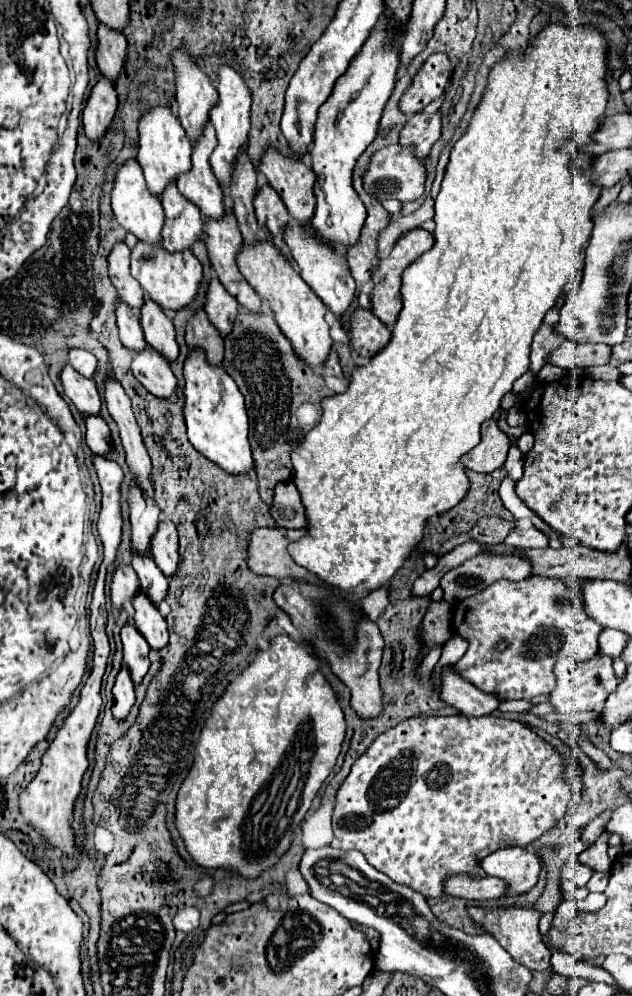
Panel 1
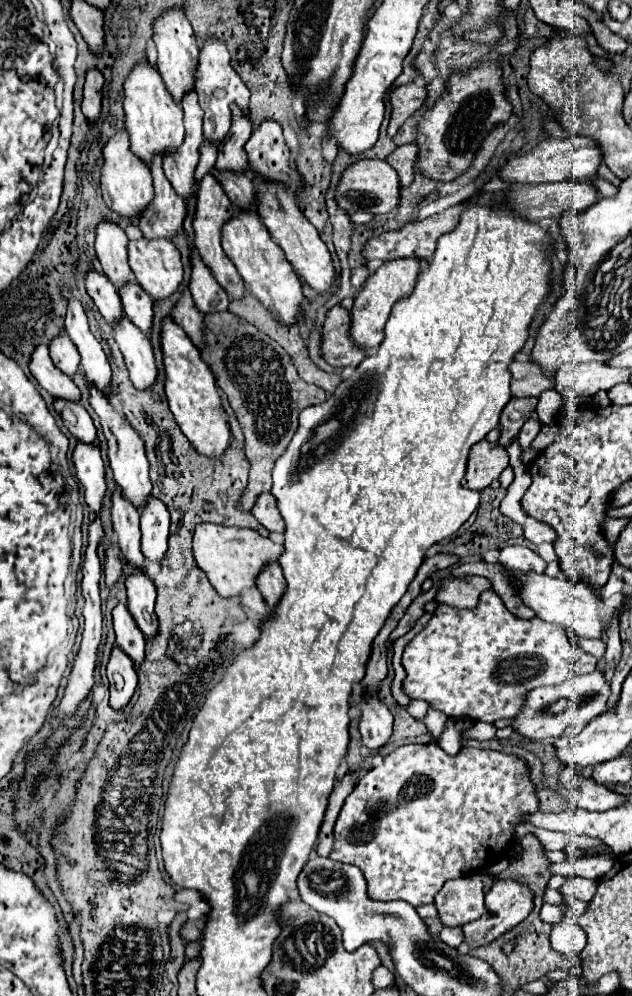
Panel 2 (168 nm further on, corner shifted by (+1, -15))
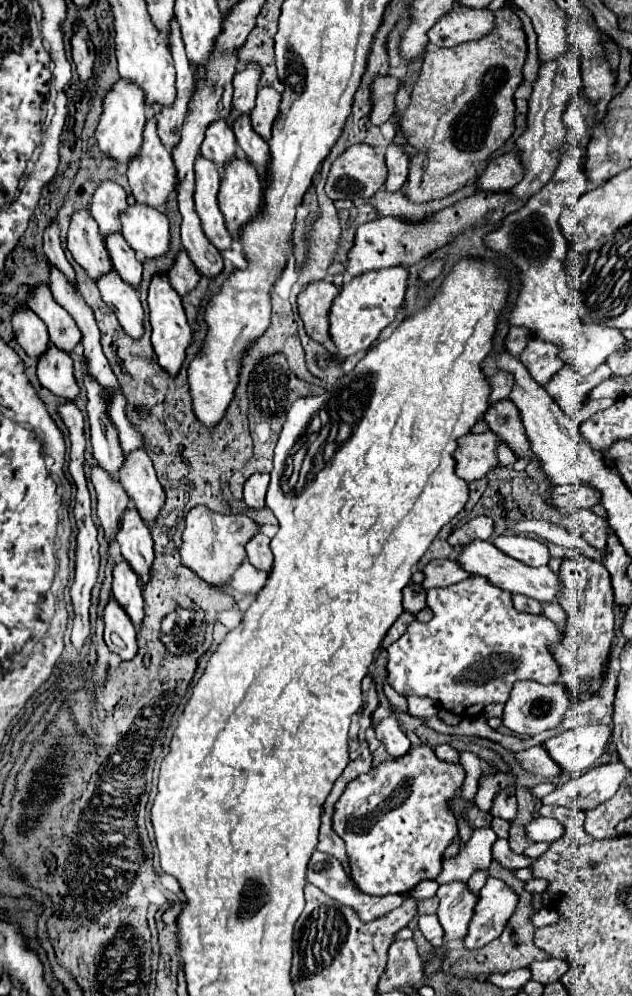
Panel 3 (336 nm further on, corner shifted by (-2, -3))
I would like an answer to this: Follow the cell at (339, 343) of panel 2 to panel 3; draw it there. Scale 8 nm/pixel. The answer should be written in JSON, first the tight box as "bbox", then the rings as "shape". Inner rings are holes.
{"bbox":[297,282,337,344],"shape":[[[311,282],[307,284],[307,288],[297,296],[297,304],[299,304],[299,318],[305,324],[307,334],[317,340],[319,344],[327,344],[329,340],[329,308],[333,298],[337,296],[337,288],[333,282]]]}

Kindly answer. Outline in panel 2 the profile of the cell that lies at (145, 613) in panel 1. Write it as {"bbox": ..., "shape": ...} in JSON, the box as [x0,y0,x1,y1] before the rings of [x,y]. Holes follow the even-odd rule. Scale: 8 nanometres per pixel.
{"bbox":[126,570,158,640],"shape":[[[134,570],[132,576],[126,578],[126,588],[128,588],[128,612],[132,618],[136,618],[136,626],[142,630],[142,634],[148,640],[154,640],[158,636],[158,616],[154,612],[154,602],[156,602],[156,588],[154,582]]]}

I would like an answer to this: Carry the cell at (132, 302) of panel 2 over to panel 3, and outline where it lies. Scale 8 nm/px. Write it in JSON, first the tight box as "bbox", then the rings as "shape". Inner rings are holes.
{"bbox":[105,232,143,288],"shape":[[[115,232],[115,236],[105,236],[105,244],[111,256],[113,268],[119,272],[119,276],[123,276],[123,280],[133,288],[139,288],[143,268],[135,250],[129,248],[129,244],[123,240],[123,234]]]}

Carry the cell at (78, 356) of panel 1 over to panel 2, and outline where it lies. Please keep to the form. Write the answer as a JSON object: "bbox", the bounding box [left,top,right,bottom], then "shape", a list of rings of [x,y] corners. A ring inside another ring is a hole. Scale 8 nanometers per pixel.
{"bbox":[50,334,80,378],"shape":[[[62,334],[50,342],[50,358],[70,378],[80,368],[80,354],[76,352],[76,346],[70,342],[70,338],[66,334]]]}

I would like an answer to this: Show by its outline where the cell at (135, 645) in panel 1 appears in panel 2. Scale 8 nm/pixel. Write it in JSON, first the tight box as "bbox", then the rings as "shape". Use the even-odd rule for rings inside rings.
{"bbox":[112,604,144,668],"shape":[[[118,604],[112,610],[114,616],[114,630],[116,630],[116,644],[122,648],[122,652],[134,662],[138,668],[144,662],[144,634],[136,628],[134,618],[128,614],[126,604]]]}

